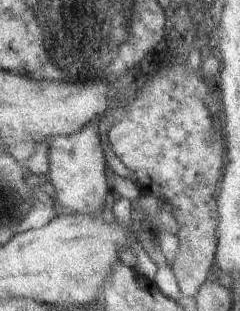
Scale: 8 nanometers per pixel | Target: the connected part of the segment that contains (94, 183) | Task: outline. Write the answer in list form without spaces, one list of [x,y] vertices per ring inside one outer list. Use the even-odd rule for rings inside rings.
[[[98,119],[88,122],[78,134],[54,136],[48,141],[48,173],[45,180],[54,186],[60,205],[75,214],[98,216],[105,206],[111,188],[110,176],[106,173],[106,160],[98,134]]]

